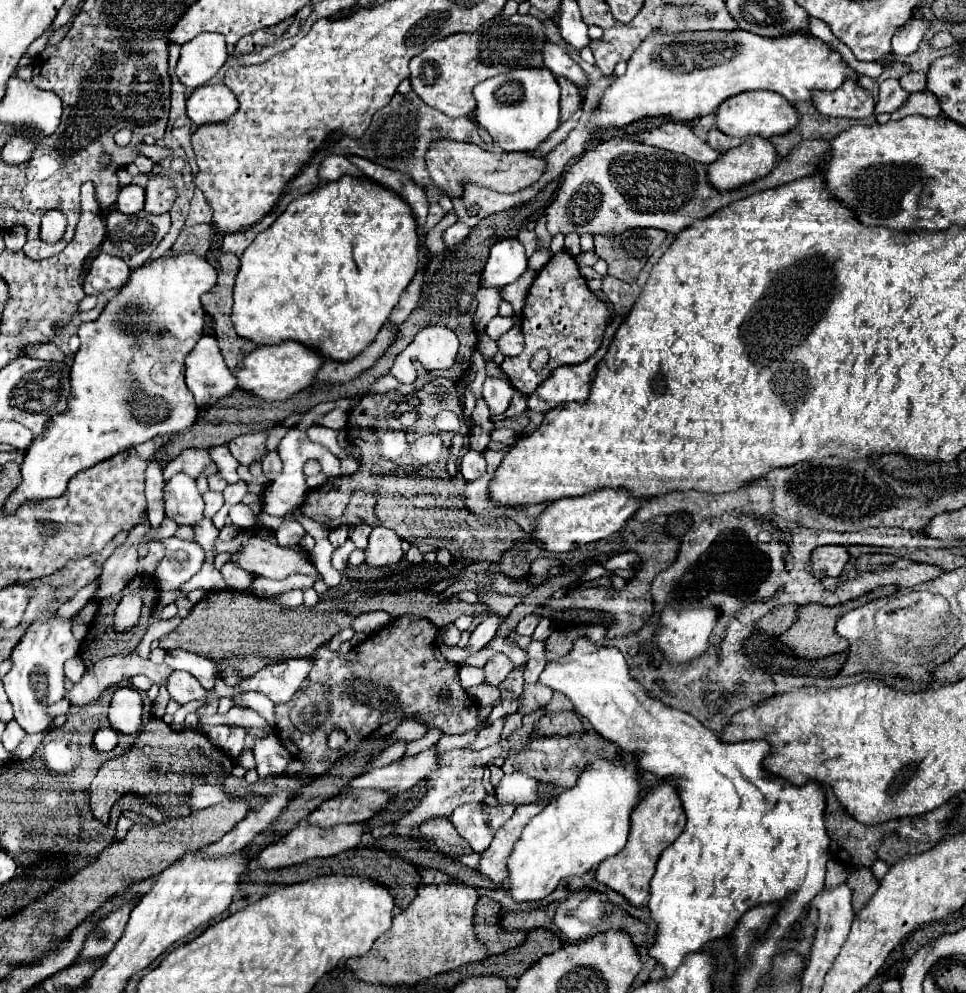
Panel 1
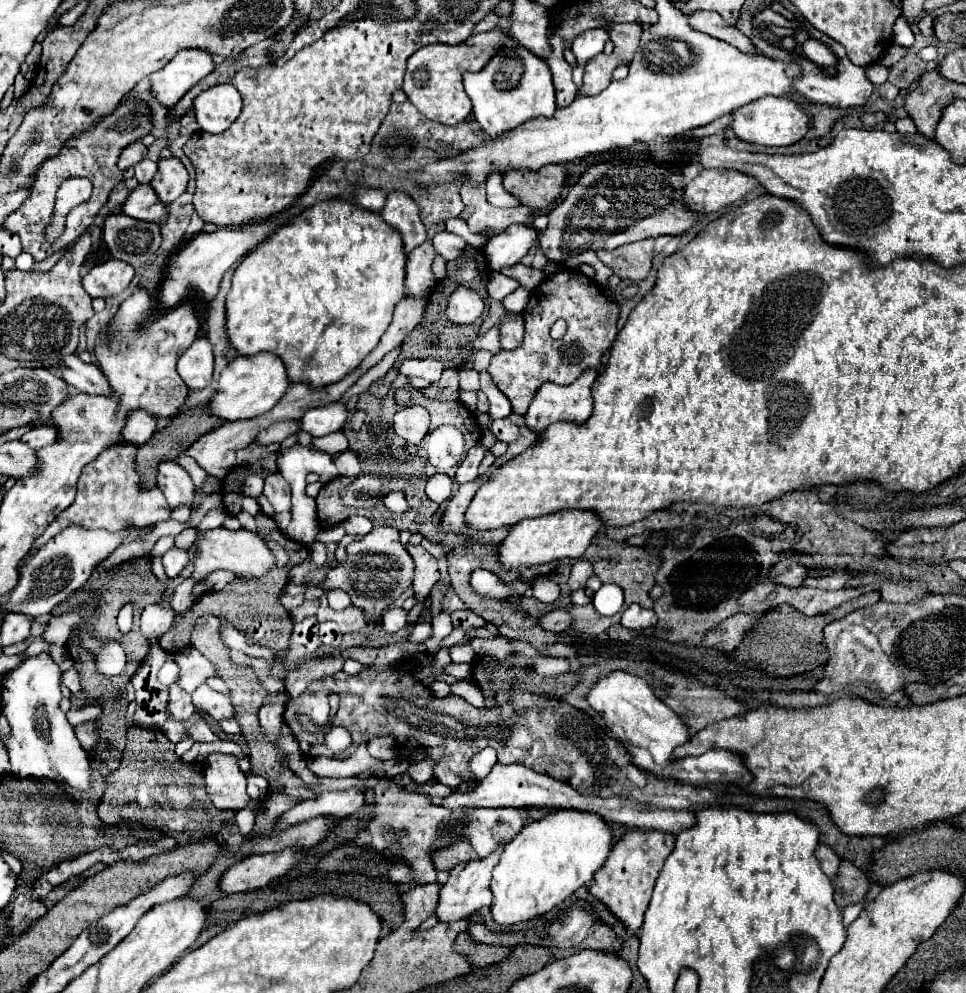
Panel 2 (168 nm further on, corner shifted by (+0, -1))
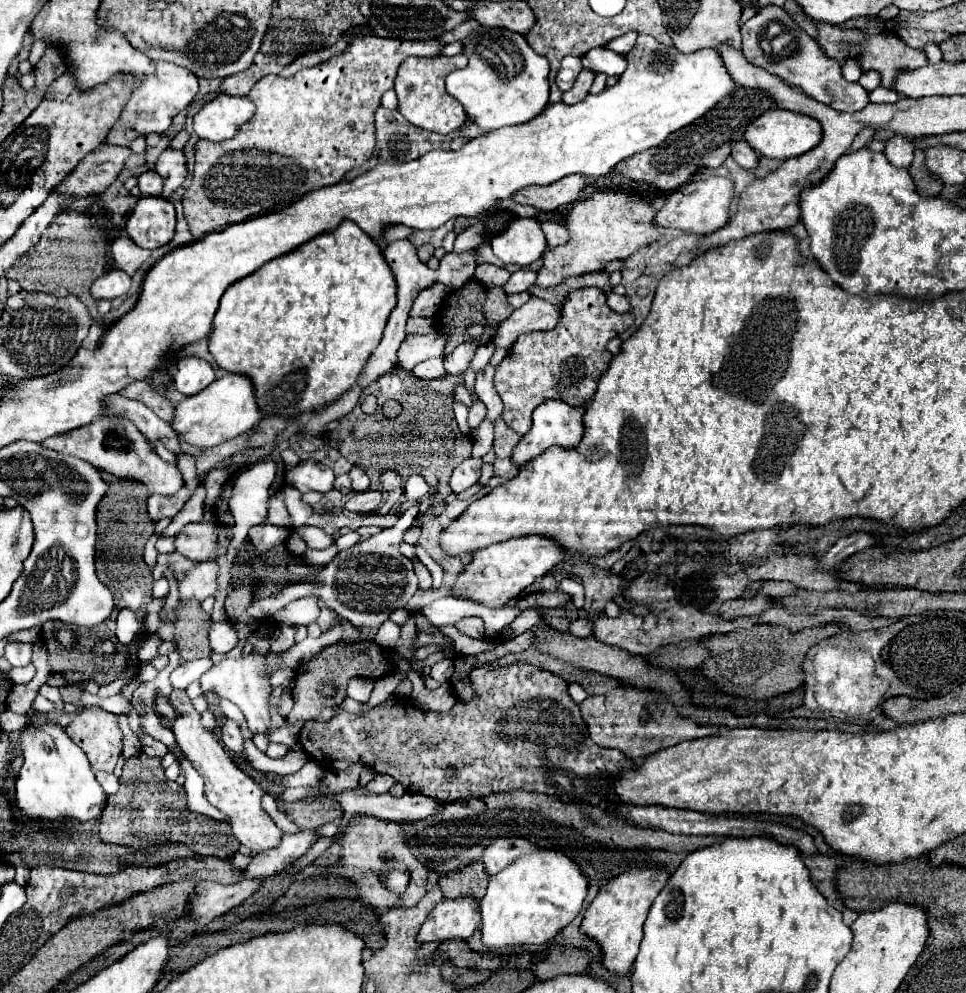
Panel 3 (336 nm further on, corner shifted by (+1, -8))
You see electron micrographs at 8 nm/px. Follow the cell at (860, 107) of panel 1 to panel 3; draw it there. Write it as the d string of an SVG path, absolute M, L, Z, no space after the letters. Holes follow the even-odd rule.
M805 34L807 42L801 42L801 38L797 38L797 50L789 56L789 58L767 58L767 56L759 56L761 60L753 60L755 66L765 68L767 72L779 76L781 80L785 80L789 86L793 88L801 88L807 96L833 106L835 110L845 110L845 112L855 112L855 110L863 110L869 104L869 92L857 84L857 82L847 82L841 76L841 66L835 60L829 60L825 56L821 56L821 48L817 46L815 40L811 40Z

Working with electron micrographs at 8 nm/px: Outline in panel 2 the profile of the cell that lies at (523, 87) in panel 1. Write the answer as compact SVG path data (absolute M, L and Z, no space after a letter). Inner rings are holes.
M508 41L508 45L516 49L496 55L490 65L478 73L464 73L464 89L472 99L474 117L490 137L502 137L534 117L552 117L556 111L552 73L546 61L534 57L534 53L518 45L518 41Z

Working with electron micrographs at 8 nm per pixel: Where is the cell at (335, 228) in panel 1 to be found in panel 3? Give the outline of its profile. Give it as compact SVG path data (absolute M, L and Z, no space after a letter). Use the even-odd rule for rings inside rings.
M343 220L335 232L321 234L321 236L309 240L307 244L299 246L297 250L267 262L263 268L245 276L241 282L231 284L225 290L221 304L219 304L219 310L215 314L215 320L213 320L213 332L209 336L209 352L215 358L219 368L233 372L233 374L243 374L253 382L255 400L257 400L257 406L259 406L263 418L267 418L267 416L283 416L283 418L301 416L305 412L313 412L317 408L323 408L323 406L335 402L341 394L345 394L351 386L357 384L371 352L377 348L377 344L383 336L383 328L387 324L389 312L393 310L393 304L397 304L397 284L393 280L393 272L389 272L389 264L385 264L381 248L357 224Z

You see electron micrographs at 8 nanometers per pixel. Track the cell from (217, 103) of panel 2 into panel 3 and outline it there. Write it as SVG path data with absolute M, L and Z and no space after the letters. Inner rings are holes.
M217 96L207 102L193 118L199 138L227 140L255 116L255 104L247 96Z

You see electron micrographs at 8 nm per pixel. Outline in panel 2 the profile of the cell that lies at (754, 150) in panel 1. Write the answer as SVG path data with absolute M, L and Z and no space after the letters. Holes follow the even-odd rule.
M704 169L686 185L686 205L696 213L720 213L758 187L758 179L742 171Z

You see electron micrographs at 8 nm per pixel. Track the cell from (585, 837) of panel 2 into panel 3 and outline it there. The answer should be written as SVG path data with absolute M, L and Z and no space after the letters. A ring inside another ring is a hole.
M535 850L529 856L521 856L509 868L489 878L487 894L481 900L481 942L489 950L499 950L505 946L537 946L553 940L565 926L569 926L587 896L587 880L579 866L555 850Z

